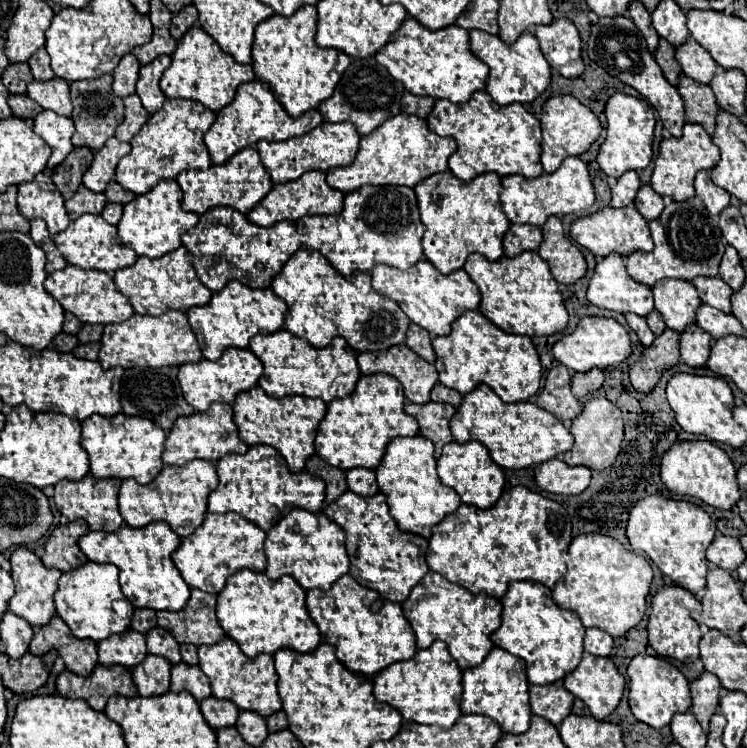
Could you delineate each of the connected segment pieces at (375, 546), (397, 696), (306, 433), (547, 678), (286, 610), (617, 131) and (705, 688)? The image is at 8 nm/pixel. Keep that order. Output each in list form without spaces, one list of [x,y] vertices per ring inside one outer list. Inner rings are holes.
[[[345,492],[339,500],[325,508],[329,520],[335,520],[337,526],[345,532],[345,548],[351,560],[349,574],[365,588],[373,588],[379,592],[383,600],[403,604],[409,598],[409,592],[419,584],[419,580],[429,572],[425,562],[427,540],[401,532],[395,520],[389,514],[389,506],[385,494],[375,496],[359,496],[353,492]]]
[[[437,640],[429,648],[419,650],[411,660],[397,662],[381,670],[373,682],[373,694],[379,702],[391,704],[409,722],[417,724],[437,724],[441,728],[451,728],[461,716],[461,668],[451,658],[447,644]]]
[[[259,386],[241,392],[233,406],[235,424],[239,428],[239,436],[245,444],[267,444],[273,446],[281,456],[287,460],[287,468],[291,472],[301,472],[305,462],[315,452],[315,434],[317,426],[327,412],[327,404],[319,398],[307,396],[285,396],[285,398],[271,398]]]
[[[511,582],[507,594],[501,598],[503,622],[491,634],[495,646],[511,652],[525,662],[525,674],[529,684],[553,684],[573,672],[583,656],[585,626],[581,624],[577,612],[561,610],[553,598],[551,590],[537,582]]]
[[[235,572],[217,594],[217,620],[225,634],[235,640],[249,658],[255,658],[257,654],[275,654],[281,648],[313,652],[313,648],[321,644],[319,628],[313,624],[305,606],[305,592],[291,576],[269,580],[263,572]]]
[[[613,94],[605,106],[607,116],[607,138],[601,144],[597,164],[601,170],[611,176],[619,178],[627,170],[643,170],[649,166],[653,158],[653,130],[655,130],[655,114],[653,108],[643,100],[627,94]]]
[[[709,672],[691,682],[691,696],[693,696],[691,712],[701,722],[705,732],[709,732],[709,718],[717,712],[719,706],[719,690],[721,682],[717,680],[717,676]]]

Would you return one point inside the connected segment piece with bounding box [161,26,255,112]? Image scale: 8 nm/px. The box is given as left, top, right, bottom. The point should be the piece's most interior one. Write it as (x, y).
(201, 71)

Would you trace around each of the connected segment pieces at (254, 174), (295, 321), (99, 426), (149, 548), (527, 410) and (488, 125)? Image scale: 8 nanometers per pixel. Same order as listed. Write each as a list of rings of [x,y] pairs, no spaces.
[[[249,146],[237,152],[233,158],[229,158],[225,164],[211,166],[207,170],[187,170],[177,176],[177,182],[183,190],[183,210],[195,212],[195,214],[205,214],[213,206],[231,206],[239,212],[249,212],[259,204],[269,190],[273,188],[271,176],[265,170],[265,166],[259,160],[257,148]]]
[[[317,250],[295,252],[271,288],[289,306],[285,330],[305,338],[315,348],[325,348],[335,336],[343,336],[357,352],[385,350],[403,344],[411,324],[395,300],[371,288],[371,276],[367,272],[355,272],[353,278],[345,278]]]
[[[95,414],[81,426],[81,446],[89,454],[91,474],[95,478],[133,478],[139,484],[149,484],[163,470],[161,454],[165,448],[165,432],[157,424],[125,414],[117,414],[113,418]]]
[[[153,522],[143,528],[121,526],[117,532],[87,532],[79,540],[83,554],[97,564],[113,564],[119,568],[121,590],[133,608],[179,612],[185,608],[191,588],[175,568],[171,554],[179,548],[179,536],[165,522]]]
[[[481,384],[477,386],[473,392],[469,392],[463,398],[463,404],[457,408],[453,420],[451,420],[451,432],[453,438],[457,442],[471,442],[477,440],[481,442],[487,450],[489,456],[501,466],[501,468],[511,468],[511,470],[521,470],[521,468],[529,468],[533,464],[541,464],[545,460],[551,460],[559,454],[565,454],[571,446],[573,446],[573,436],[571,432],[561,424],[561,420],[557,420],[551,412],[541,410],[537,404],[533,402],[515,402],[515,404],[505,404],[489,386]]]
[[[479,90],[465,104],[437,100],[427,124],[435,134],[453,136],[457,140],[457,152],[449,158],[449,170],[463,182],[479,176],[481,172],[497,172],[499,176],[519,174],[525,178],[537,178],[543,174],[539,162],[541,126],[539,120],[521,104],[501,106],[485,90]]]

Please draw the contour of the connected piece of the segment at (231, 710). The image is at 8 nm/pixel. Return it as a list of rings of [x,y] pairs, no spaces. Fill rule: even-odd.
[[[211,696],[211,698],[201,702],[201,712],[203,712],[207,724],[211,728],[215,728],[215,730],[235,726],[237,716],[239,716],[239,708],[233,702],[219,700],[215,696]]]

